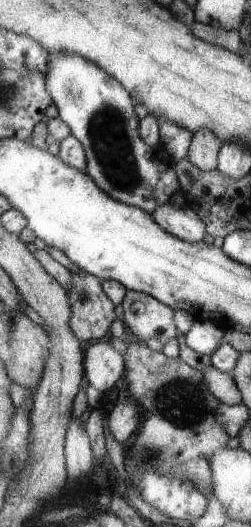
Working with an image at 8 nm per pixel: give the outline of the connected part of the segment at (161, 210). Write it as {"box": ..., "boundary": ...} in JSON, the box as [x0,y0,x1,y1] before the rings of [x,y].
{"box":[152,202,208,242],"boundary":[[[165,202],[153,212],[152,217],[162,229],[187,242],[202,242],[208,232],[204,220],[187,205],[181,208]]]}

